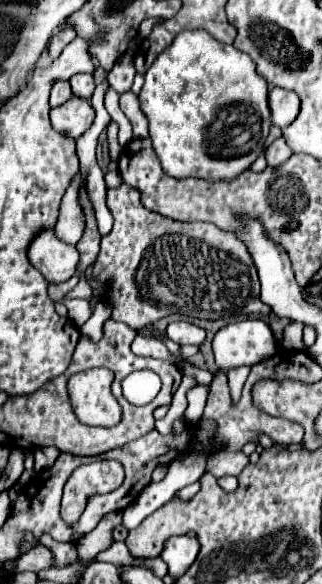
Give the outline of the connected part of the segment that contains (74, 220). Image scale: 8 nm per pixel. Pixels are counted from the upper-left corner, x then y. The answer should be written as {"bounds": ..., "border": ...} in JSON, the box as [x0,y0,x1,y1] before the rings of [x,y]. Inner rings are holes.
{"bounds":[55,176,85,246],"border":[[[81,176],[75,178],[75,182],[69,186],[67,194],[63,196],[61,214],[59,214],[59,220],[55,226],[55,236],[73,246],[81,240],[83,230],[85,230],[85,216],[79,206],[79,200],[77,200],[79,186],[81,186]]]}

